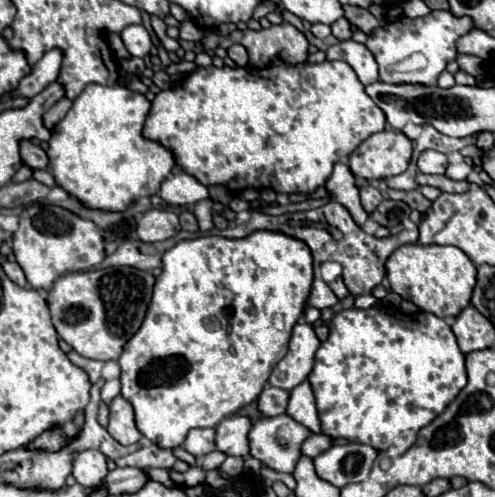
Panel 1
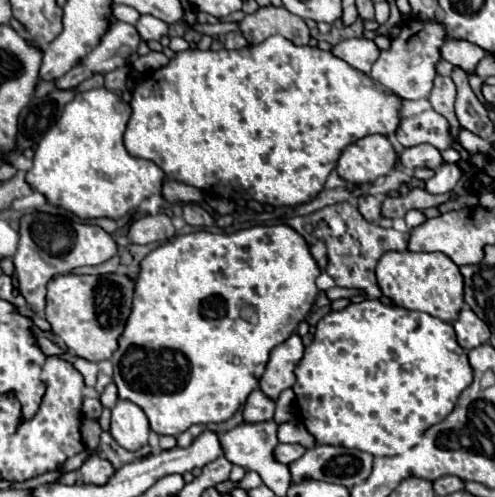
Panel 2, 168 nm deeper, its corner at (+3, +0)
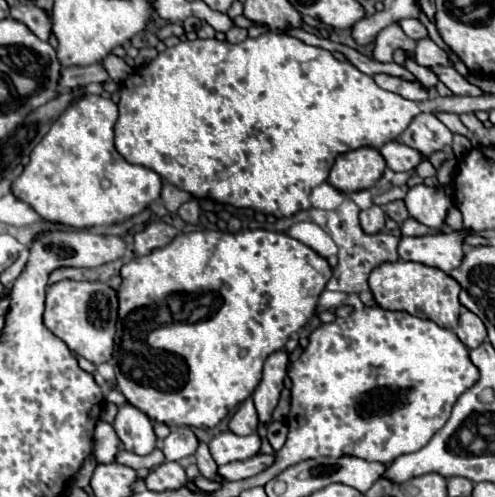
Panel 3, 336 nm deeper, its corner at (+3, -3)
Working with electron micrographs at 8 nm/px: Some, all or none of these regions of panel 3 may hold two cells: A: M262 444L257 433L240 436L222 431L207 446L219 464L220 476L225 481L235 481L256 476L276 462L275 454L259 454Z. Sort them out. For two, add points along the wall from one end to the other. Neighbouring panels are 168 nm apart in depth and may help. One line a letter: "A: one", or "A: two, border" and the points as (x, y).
A: two, border (258, 454), (256, 453), (242, 460), (229, 461), (219, 466)

